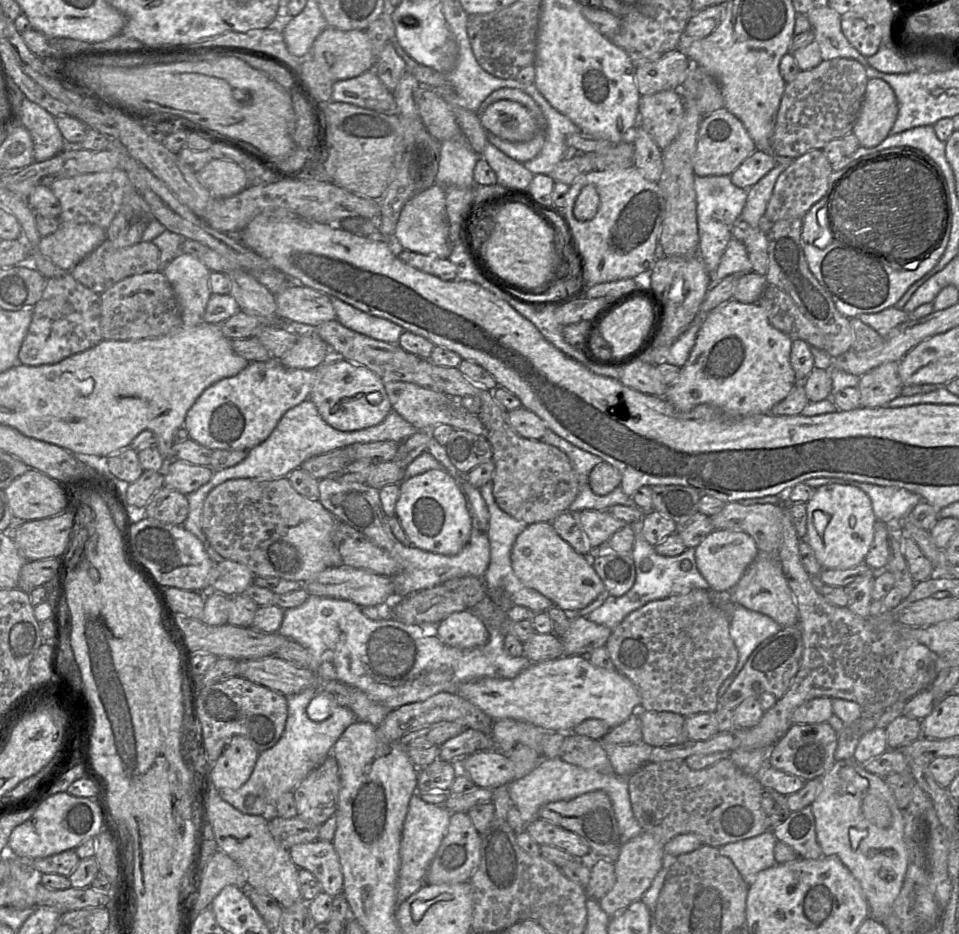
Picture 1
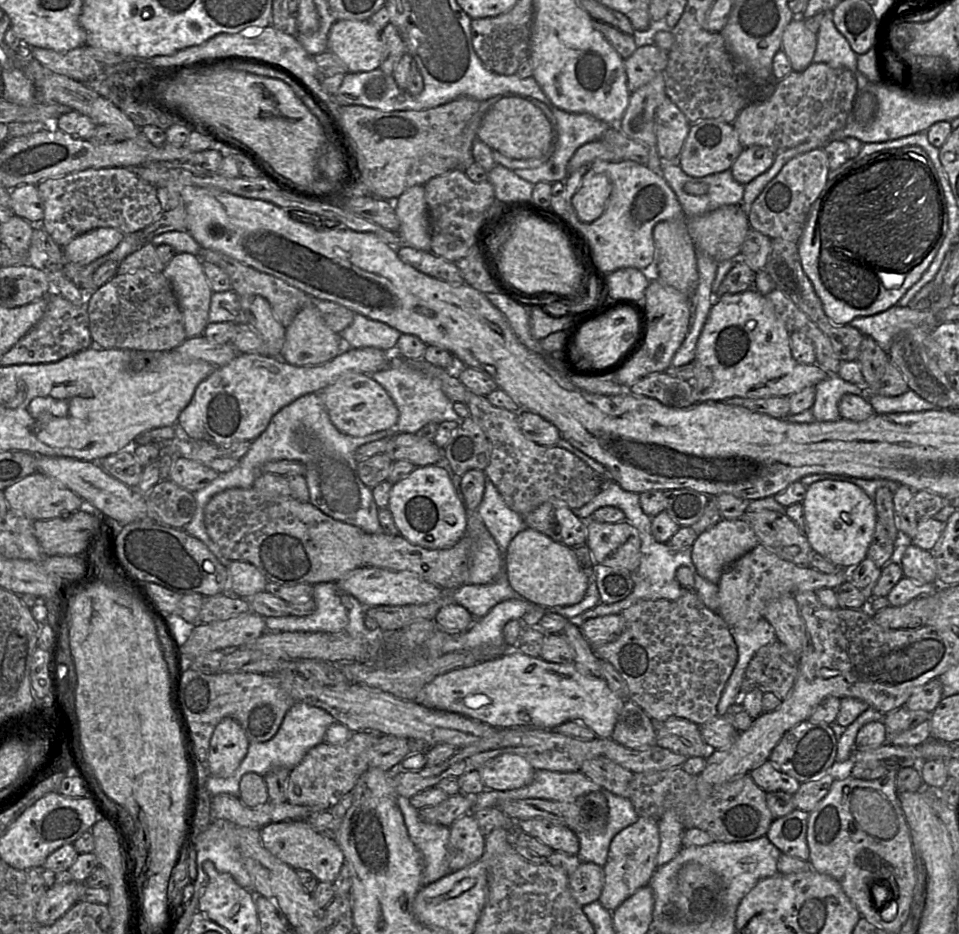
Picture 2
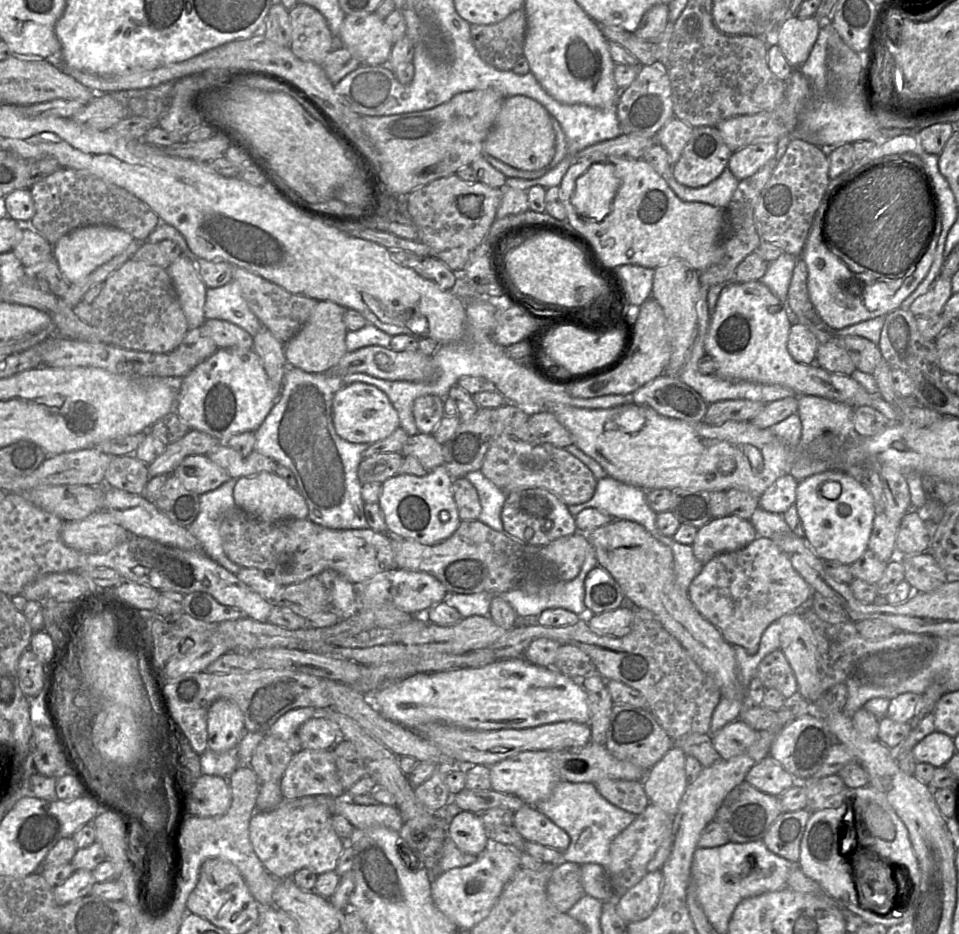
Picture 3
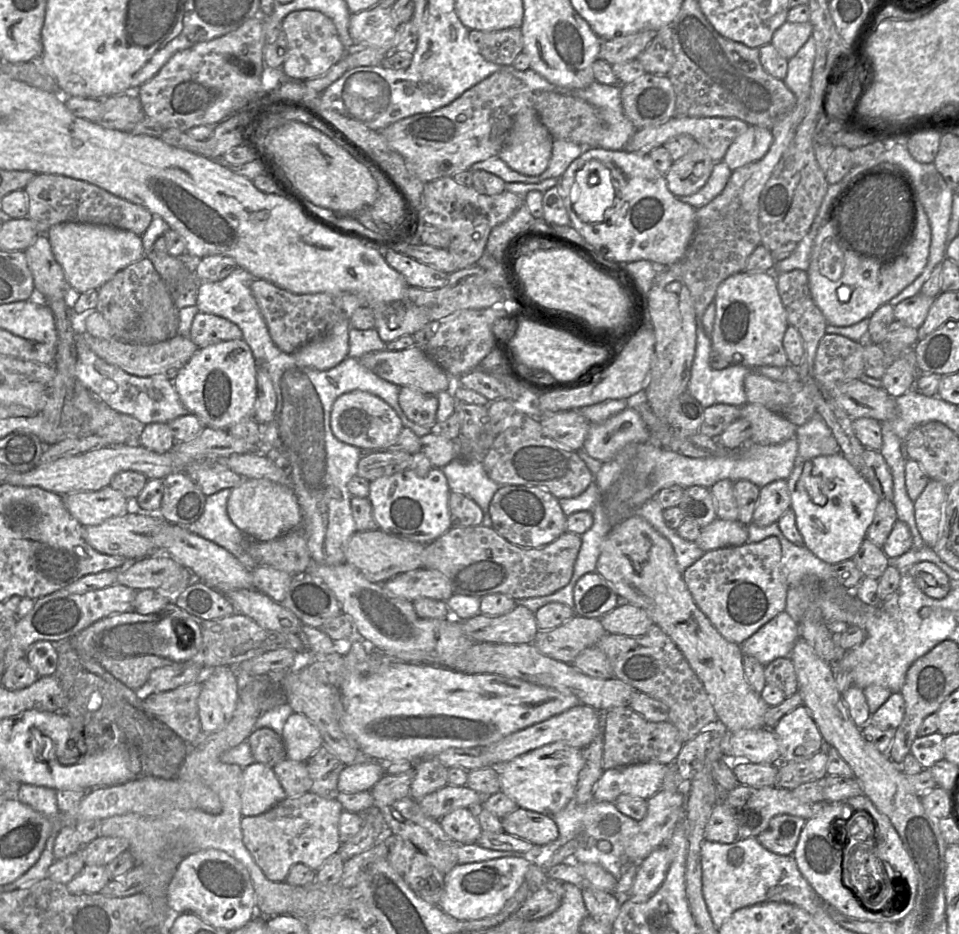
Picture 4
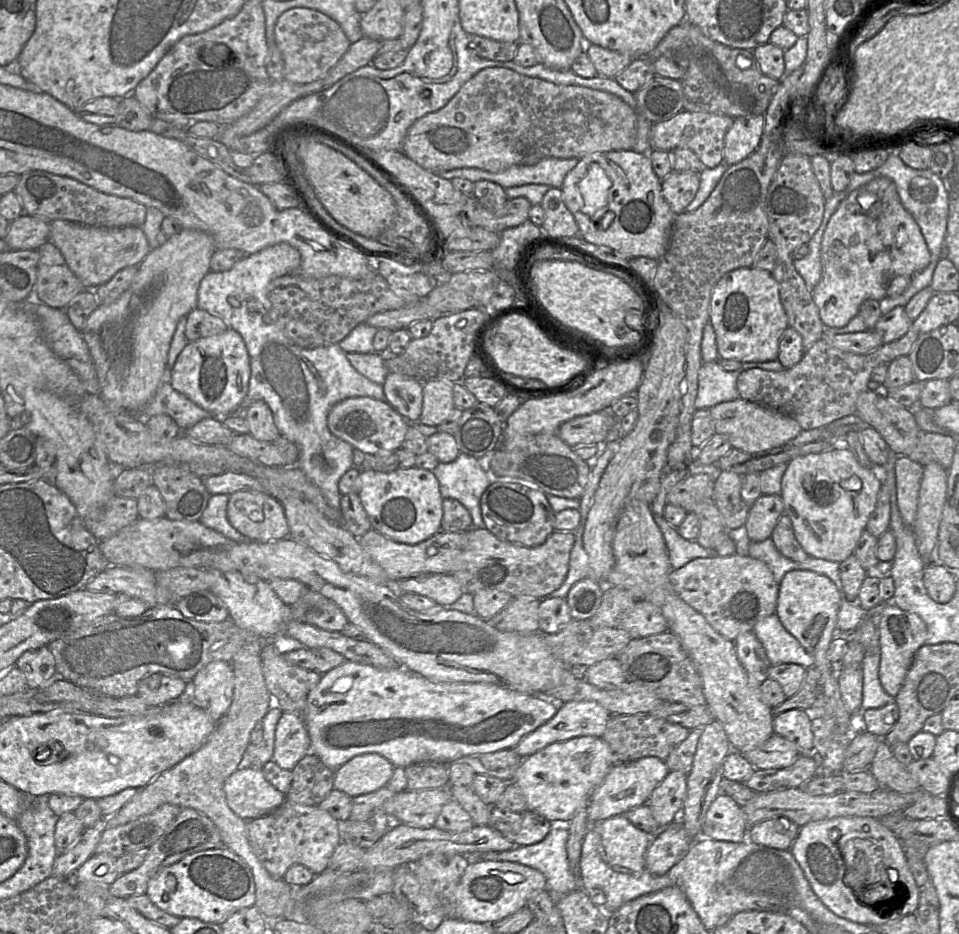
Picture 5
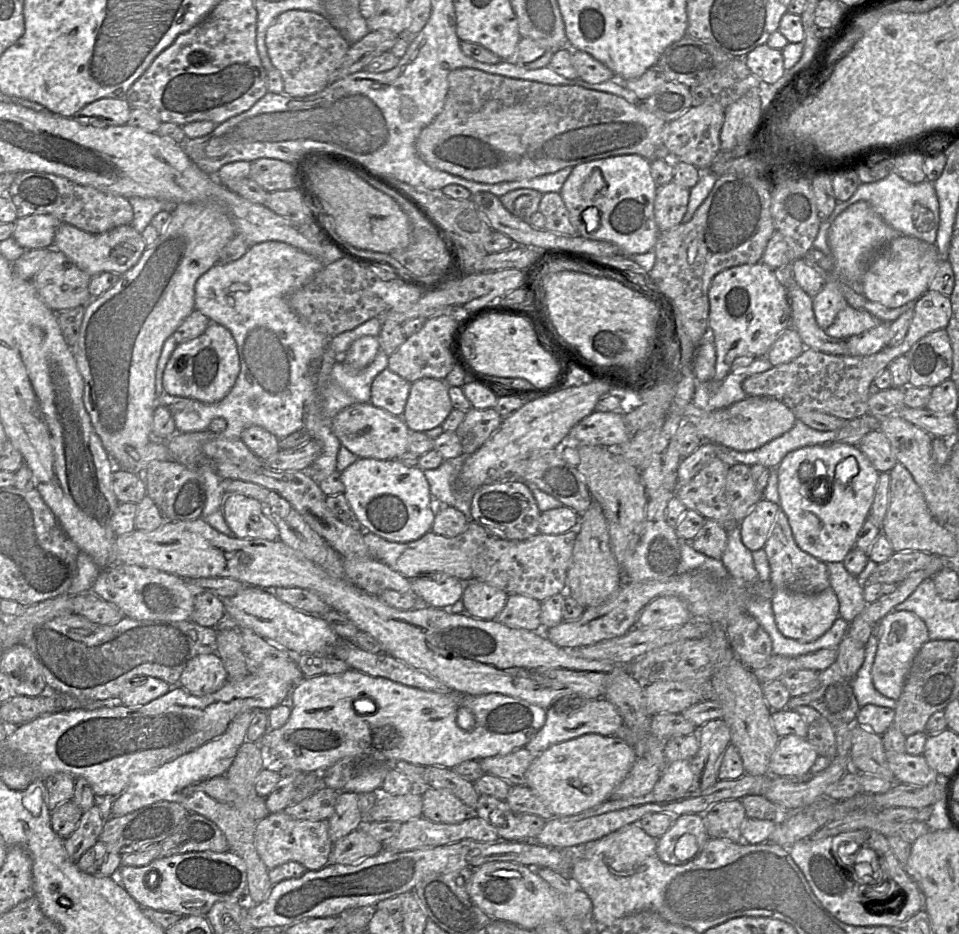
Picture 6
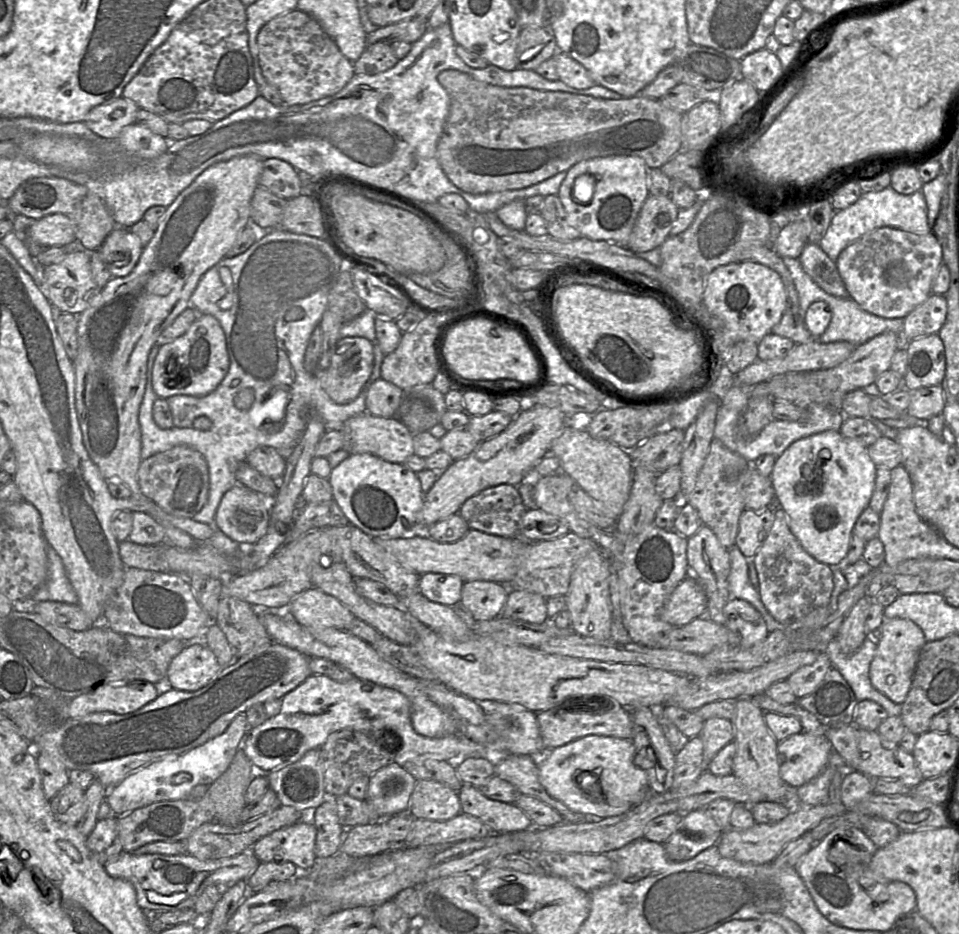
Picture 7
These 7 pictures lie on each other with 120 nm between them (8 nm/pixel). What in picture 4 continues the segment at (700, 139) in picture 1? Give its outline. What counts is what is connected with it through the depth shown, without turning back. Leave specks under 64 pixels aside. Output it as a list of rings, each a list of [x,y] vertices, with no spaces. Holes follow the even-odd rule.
[[[695,142],[684,156],[672,163],[665,174],[669,191],[676,197],[696,193],[707,182],[714,164],[707,150]]]

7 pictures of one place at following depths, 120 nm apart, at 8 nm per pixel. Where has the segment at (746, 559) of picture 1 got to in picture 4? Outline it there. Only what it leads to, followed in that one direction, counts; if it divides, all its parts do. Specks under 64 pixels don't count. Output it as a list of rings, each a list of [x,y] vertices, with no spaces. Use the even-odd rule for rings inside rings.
[[[716,517],[711,523],[700,529],[695,540],[703,550],[713,550],[727,546],[738,546],[747,542],[747,525],[739,520],[723,520]]]

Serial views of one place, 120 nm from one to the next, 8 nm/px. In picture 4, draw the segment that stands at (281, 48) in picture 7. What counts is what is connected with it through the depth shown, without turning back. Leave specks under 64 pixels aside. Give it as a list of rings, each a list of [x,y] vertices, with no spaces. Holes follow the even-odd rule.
[[[304,9],[289,13],[281,22],[287,39],[287,59],[282,73],[287,79],[308,80],[325,74],[346,52],[332,20],[320,11]]]

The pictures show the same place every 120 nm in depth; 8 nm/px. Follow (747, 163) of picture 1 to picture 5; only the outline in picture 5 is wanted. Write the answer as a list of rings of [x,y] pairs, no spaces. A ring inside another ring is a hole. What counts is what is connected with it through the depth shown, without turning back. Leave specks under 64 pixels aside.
[[[764,115],[733,119],[733,124],[724,138],[723,160],[727,165],[736,164],[755,151],[765,124]]]

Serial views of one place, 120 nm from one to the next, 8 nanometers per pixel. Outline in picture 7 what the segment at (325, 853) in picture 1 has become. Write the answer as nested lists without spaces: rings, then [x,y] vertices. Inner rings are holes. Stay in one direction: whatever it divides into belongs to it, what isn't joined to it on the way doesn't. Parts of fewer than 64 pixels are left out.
[[[299,821],[263,836],[248,851],[251,851],[259,862],[292,862],[300,871],[308,871],[316,861],[316,835],[316,826],[311,821]]]

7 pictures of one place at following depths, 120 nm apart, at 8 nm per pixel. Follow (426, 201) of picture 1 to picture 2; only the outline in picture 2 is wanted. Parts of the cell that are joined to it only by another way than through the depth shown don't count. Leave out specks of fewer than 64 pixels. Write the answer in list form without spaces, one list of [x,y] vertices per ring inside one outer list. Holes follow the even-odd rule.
[[[423,185],[405,190],[395,201],[394,210],[399,220],[398,235],[403,245],[420,251],[431,251],[431,226]]]

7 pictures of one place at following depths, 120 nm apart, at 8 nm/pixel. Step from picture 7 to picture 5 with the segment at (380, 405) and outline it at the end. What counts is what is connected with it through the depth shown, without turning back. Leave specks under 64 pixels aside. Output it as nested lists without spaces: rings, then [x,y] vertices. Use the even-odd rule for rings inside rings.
[[[389,372],[383,383],[385,400],[407,422],[418,422],[423,406],[423,382],[400,374]]]

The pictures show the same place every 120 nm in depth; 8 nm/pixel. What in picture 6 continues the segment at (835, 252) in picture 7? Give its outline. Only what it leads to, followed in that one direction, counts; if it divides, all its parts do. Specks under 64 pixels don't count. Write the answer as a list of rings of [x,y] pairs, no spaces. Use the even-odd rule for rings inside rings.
[[[893,171],[880,181],[872,183],[861,182],[855,193],[848,200],[837,202],[828,219],[821,221],[818,234],[813,242],[813,248],[820,250],[826,257],[833,259],[831,249],[828,245],[828,230],[841,212],[858,201],[870,203],[875,211],[902,235],[913,236],[935,244],[939,227],[939,201],[933,182],[926,179],[920,183],[913,184],[904,180]]]

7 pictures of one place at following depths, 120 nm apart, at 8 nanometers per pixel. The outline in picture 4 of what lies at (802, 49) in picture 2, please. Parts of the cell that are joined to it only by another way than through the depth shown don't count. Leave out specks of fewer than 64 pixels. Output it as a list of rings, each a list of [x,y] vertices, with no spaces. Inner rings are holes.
[[[786,21],[775,31],[770,44],[773,44],[777,51],[789,60],[812,36],[812,30],[810,21],[804,23]]]

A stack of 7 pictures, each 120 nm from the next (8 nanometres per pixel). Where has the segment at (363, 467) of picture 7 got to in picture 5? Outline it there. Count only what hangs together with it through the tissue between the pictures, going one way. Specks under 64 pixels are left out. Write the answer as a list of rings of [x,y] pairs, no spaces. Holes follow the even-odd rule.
[[[414,466],[392,472],[361,471],[357,494],[372,528],[396,542],[417,544],[441,530],[444,498],[432,470]]]

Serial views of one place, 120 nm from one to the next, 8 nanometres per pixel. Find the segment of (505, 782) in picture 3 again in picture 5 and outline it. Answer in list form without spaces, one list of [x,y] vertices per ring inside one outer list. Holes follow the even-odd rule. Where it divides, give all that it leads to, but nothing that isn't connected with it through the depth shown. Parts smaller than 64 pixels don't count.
[[[580,736],[556,742],[524,758],[513,781],[521,788],[528,809],[549,821],[567,821],[585,806],[614,765],[609,745],[602,737]]]

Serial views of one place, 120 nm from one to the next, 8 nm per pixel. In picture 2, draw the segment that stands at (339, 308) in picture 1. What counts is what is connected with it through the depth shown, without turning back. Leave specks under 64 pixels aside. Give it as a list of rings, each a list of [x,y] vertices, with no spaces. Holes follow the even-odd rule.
[[[355,313],[353,322],[339,333],[347,348],[376,347],[387,352],[396,349],[402,335],[400,331],[384,322]]]

